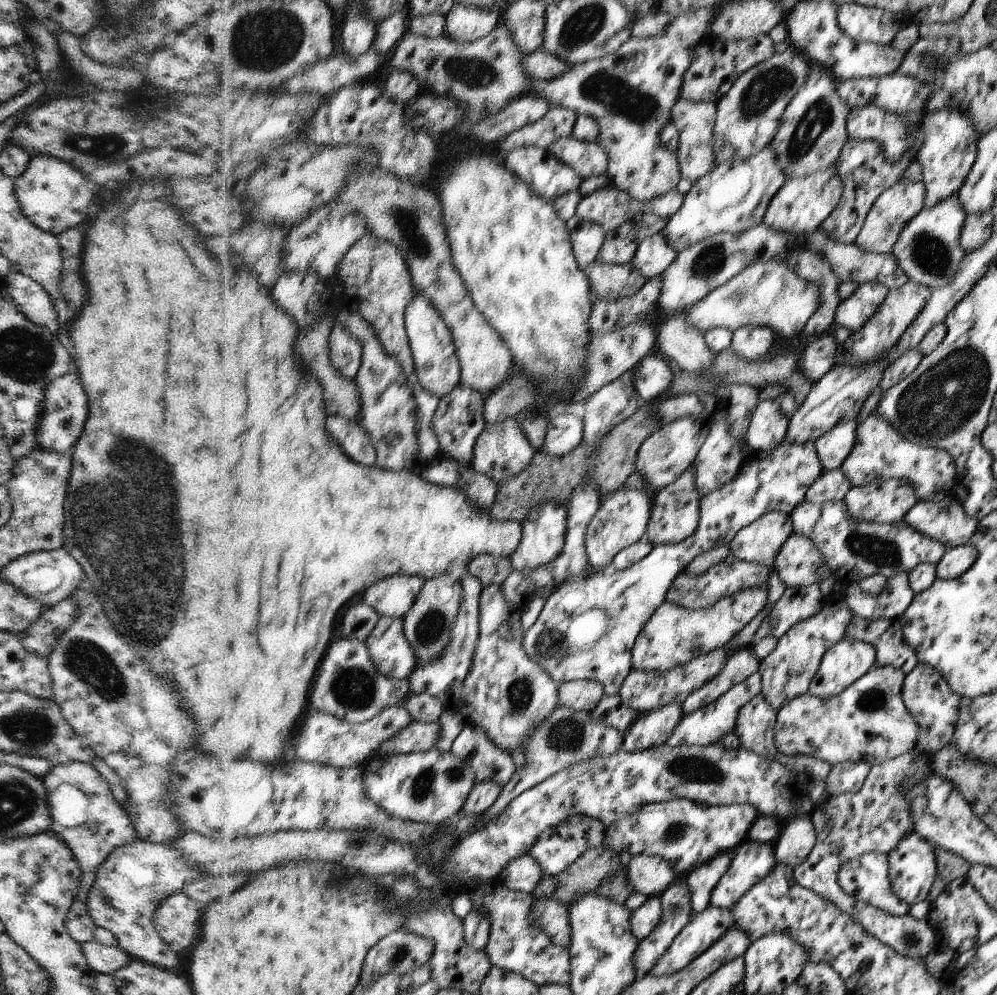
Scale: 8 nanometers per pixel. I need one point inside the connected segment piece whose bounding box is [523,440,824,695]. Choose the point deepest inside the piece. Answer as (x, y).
(588, 629)

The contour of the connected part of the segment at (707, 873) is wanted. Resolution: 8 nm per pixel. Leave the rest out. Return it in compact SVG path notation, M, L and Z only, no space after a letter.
M733 852L718 854L688 874L684 884L691 894L692 913L702 912L710 905L710 892L722 875L730 868Z

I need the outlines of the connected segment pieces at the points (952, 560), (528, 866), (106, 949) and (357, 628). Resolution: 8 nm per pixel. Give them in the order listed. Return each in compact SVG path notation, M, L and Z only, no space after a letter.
M966 544L947 549L944 557L938 562L938 579L950 580L962 577L979 558L976 546Z
M526 852L524 856L508 862L508 866L500 872L498 881L510 890L533 892L542 878L542 870L530 853Z
M97 942L82 944L82 952L88 966L97 974L113 975L117 970L130 964L132 958L118 946L102 946Z
M366 602L354 604L346 610L343 618L343 636L367 642L370 634L376 630L381 614L371 604Z

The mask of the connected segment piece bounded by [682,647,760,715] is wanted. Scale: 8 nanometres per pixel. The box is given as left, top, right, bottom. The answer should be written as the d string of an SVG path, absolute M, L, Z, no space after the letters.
M751 647L739 649L732 658L728 658L728 662L724 664L724 670L720 670L720 674L716 678L706 682L700 690L696 690L683 702L683 714L692 714L712 702L716 702L730 688L744 682L751 674L759 672L759 666L760 660Z

